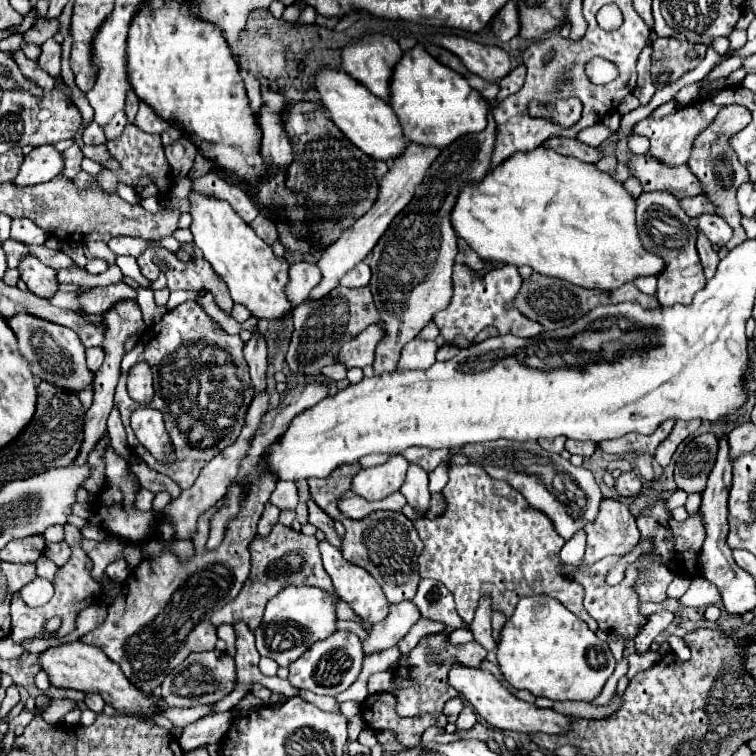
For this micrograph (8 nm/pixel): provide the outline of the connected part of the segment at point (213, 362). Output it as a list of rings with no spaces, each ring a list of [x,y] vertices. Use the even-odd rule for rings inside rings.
[[[185,301],[168,311],[159,323],[151,327],[151,331],[147,331],[147,335],[143,335],[139,345],[143,343],[147,343],[147,363],[155,377],[155,399],[151,407],[165,415],[167,431],[177,449],[177,461],[173,465],[161,465],[155,461],[151,453],[145,453],[143,447],[137,447],[137,437],[129,427],[129,417],[139,403],[129,397],[125,381],[129,369],[141,361],[139,347],[131,351],[131,363],[121,363],[121,377],[115,393],[115,403],[119,405],[127,431],[127,443],[151,469],[171,477],[181,489],[187,489],[193,485],[205,463],[237,439],[245,423],[249,403],[255,395],[249,377],[249,365],[243,357],[245,343],[239,335],[229,335],[195,301]],[[191,351],[197,351],[199,355]],[[169,357],[173,359],[165,361]]]

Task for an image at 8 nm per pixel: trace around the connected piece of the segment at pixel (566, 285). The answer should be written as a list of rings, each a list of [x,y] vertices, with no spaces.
[[[533,273],[529,279],[523,281],[521,293],[517,295],[517,301],[513,301],[513,303],[517,305],[517,309],[521,313],[525,313],[525,317],[541,323],[549,331],[549,329],[561,329],[561,327],[571,325],[573,321],[581,319],[585,313],[589,313],[591,309],[595,309],[599,305],[611,305],[611,303],[621,303],[621,301],[637,301],[645,309],[659,307],[659,301],[653,295],[641,293],[633,283],[625,283],[625,285],[621,285],[621,289],[601,291],[601,289],[585,289],[585,287],[573,285],[569,281],[547,277],[541,273]]]

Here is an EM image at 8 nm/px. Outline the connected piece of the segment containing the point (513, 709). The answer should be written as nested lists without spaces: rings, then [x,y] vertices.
[[[457,661],[451,663],[449,669],[449,685],[463,693],[463,697],[475,707],[475,711],[493,727],[497,729],[509,729],[509,731],[543,731],[543,733],[565,733],[569,729],[569,719],[553,709],[541,709],[535,703],[527,703],[523,699],[517,699],[509,689],[505,689],[499,679],[481,667],[467,667]]]

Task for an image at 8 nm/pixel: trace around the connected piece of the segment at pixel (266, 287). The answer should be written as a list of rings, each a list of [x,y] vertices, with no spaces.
[[[191,189],[189,213],[193,217],[193,223],[189,227],[193,233],[193,243],[211,263],[213,271],[227,283],[231,299],[235,303],[243,303],[259,319],[283,317],[291,309],[283,293],[289,263],[273,255],[271,247],[259,239],[241,217],[237,217],[237,211],[229,205],[229,201]]]

